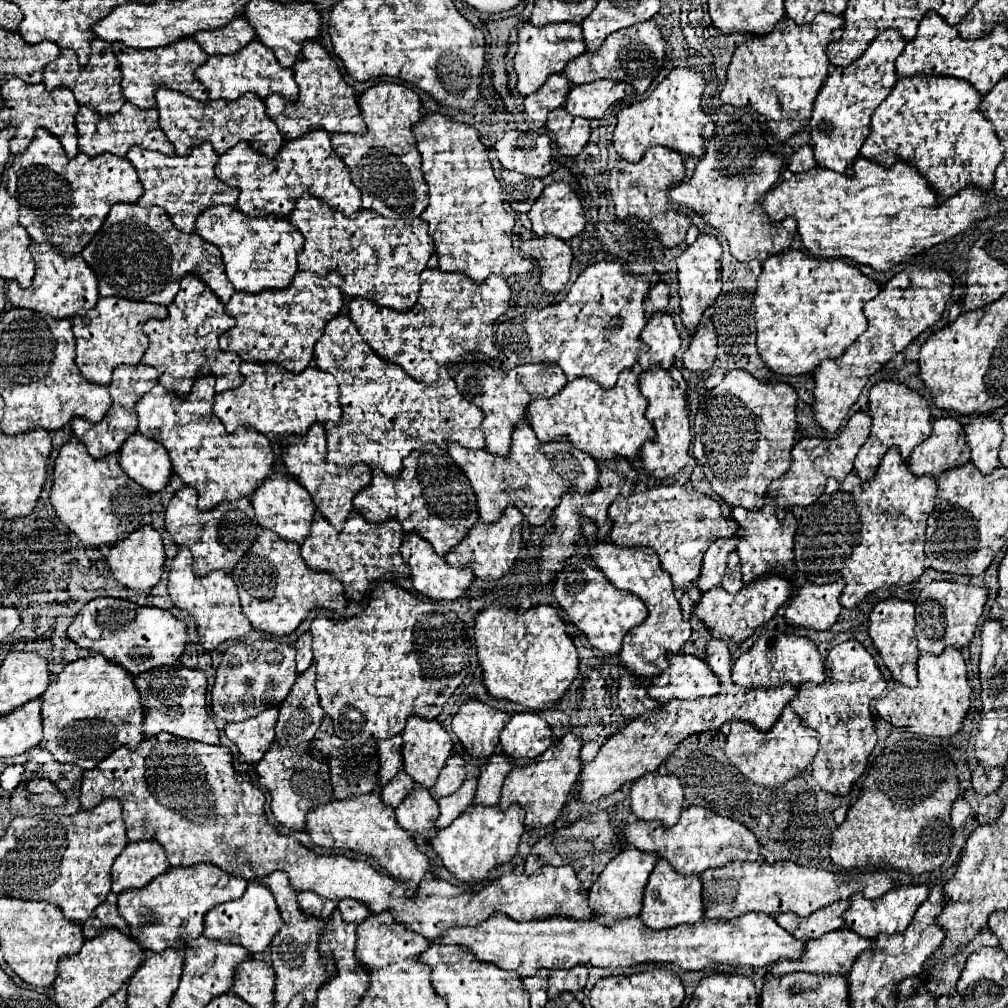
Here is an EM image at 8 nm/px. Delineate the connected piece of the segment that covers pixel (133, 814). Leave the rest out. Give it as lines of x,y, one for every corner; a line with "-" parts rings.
158,733
154,737
142,739
138,749
134,751
120,747
110,757
102,759
94,769
84,771
82,775
80,803
84,809
94,809
106,797
120,799
128,839
158,841
166,849
170,865
190,867
198,863
212,863
228,873
234,873
234,877
242,877
248,881
262,881
266,875
274,871
284,871
288,873
292,887
298,891
314,891
326,899
358,899
366,903
372,913
388,909
398,923
428,939
440,937
448,927
454,925
476,925
478,921
484,921
484,917
490,917
496,911
506,913
514,921
542,919
548,915
568,915
574,919
596,917
588,905
588,891
582,887
580,879
576,877
576,871
570,865
546,865
532,875
526,875
522,871
506,871
498,879
482,885
480,889
464,889
444,879
426,879
422,881
414,897
406,897
402,883
396,885
396,881
372,869
366,861
352,861
346,855
316,855
314,851
294,841
292,835
280,835
274,829
274,825
270,825
266,819
264,793
258,787
254,787
244,773
238,773
234,769
232,753
224,745
214,747
186,739
182,741
170,733

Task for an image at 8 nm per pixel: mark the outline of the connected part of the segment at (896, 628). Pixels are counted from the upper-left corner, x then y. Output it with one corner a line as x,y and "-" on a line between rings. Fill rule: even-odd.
886,599
874,605
872,613
870,613
870,627
868,633
872,637
874,647
878,649
884,665
890,669
894,681
906,685
906,687
914,687
918,685
916,679
916,661
918,661
918,647
916,647
916,635
914,635
914,604
910,601
900,601
900,599

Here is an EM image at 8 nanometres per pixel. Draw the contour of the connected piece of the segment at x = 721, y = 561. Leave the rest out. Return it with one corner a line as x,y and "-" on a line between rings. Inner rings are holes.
730,537
730,539
716,539
706,555
704,555
704,565
700,571
700,577
696,579
696,587
700,591
708,591
712,587
718,587
724,575
724,567
726,567
726,555
730,551
734,551
738,545
738,537

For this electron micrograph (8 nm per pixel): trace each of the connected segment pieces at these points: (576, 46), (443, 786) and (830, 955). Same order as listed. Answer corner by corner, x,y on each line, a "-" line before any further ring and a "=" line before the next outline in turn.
524,23
518,31
518,51
514,57
514,71
518,75
518,93
520,95
532,95
538,91
548,75
560,73
566,63
586,51
586,45
582,41
582,29
580,25
574,23
554,23
554,25
544,25
544,27
534,27
530,23
=
452,753
452,755
448,757
446,765
442,767
436,785
434,785
430,791
432,791
432,795
434,795
436,799
440,799
440,797
444,797
444,795
454,793
454,791
462,785
464,779
466,779
464,757
458,755
458,753
=
842,927
842,929
836,929
836,931
830,931
830,933
824,933
822,937
818,939
808,939
804,943
804,951
798,959
782,959
778,961
764,977
764,983
766,981
772,981
772,979
780,979
788,973
794,973
794,971
808,971
808,973
836,973
836,975
848,975
850,973
850,967
852,963
856,961
856,957
870,949
872,947
872,939
864,939
860,935
856,935
854,931

